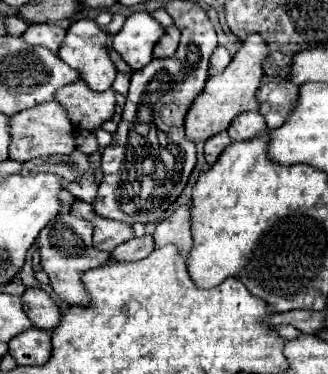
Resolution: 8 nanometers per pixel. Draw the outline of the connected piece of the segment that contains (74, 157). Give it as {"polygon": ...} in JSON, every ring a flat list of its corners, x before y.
{"polygon":[[76,149,72,155,50,155,50,157,38,157,38,159,26,161,22,165,20,173,22,175,36,175,42,171,58,173,66,181,76,181,90,171,90,161,88,161,88,155,84,155]]}

